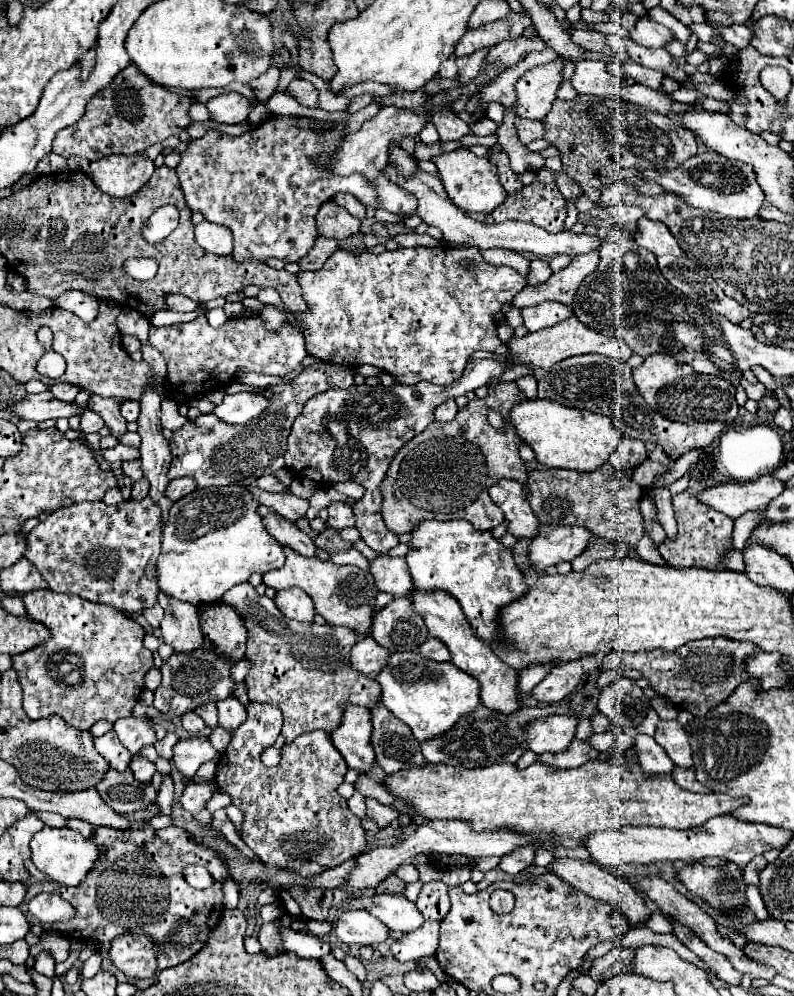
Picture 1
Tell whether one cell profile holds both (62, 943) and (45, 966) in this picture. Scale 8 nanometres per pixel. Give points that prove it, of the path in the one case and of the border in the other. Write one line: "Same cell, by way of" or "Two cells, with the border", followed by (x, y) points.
Two cells, with the border (36, 957), (38, 957), (38, 954), (40, 954), (40, 952), (48, 951), (51, 952), (51, 955), (54, 955), (54, 960), (57, 963)

